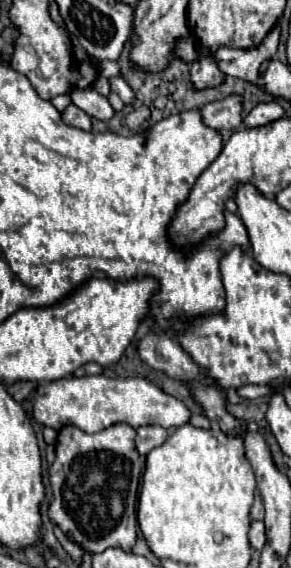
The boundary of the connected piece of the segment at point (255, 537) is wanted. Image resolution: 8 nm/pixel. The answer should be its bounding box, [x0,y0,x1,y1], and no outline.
[249,521,265,547]

